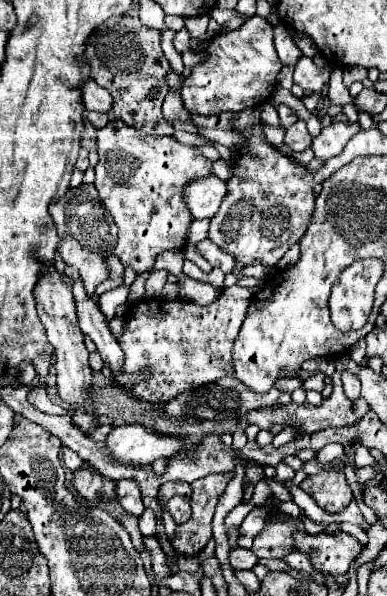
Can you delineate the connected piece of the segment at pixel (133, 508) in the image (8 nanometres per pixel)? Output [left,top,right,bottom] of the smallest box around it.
[116,480,144,518]

